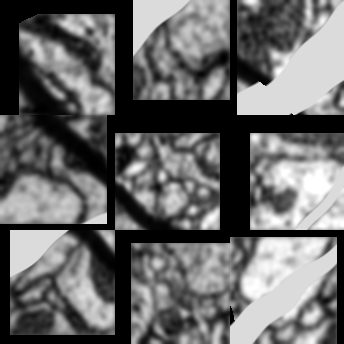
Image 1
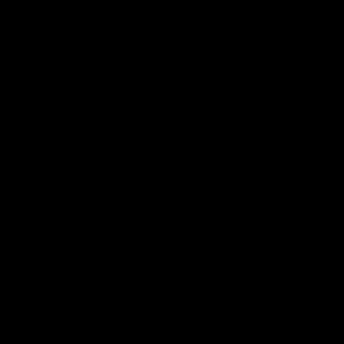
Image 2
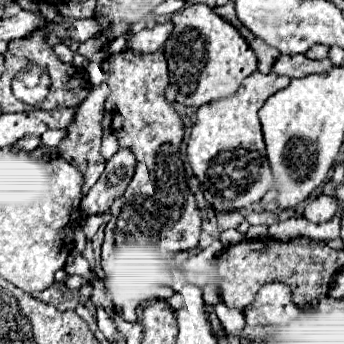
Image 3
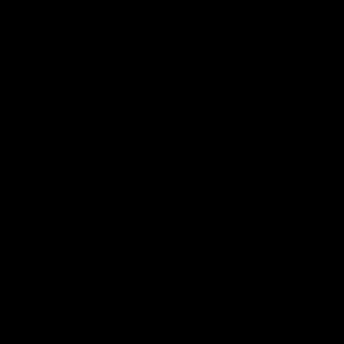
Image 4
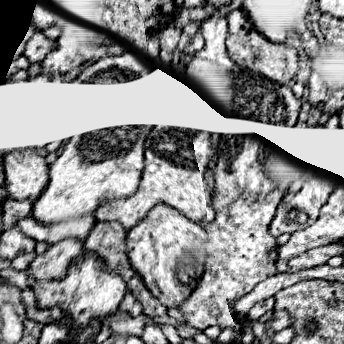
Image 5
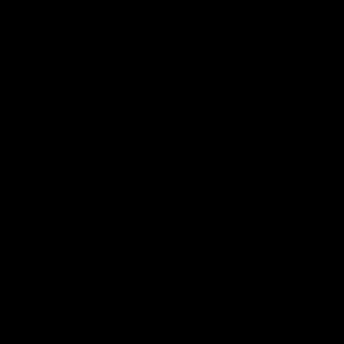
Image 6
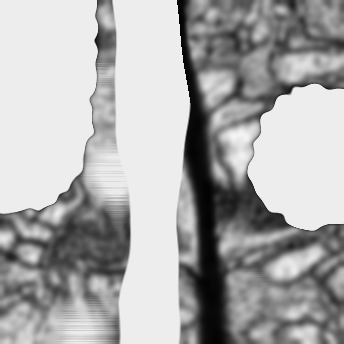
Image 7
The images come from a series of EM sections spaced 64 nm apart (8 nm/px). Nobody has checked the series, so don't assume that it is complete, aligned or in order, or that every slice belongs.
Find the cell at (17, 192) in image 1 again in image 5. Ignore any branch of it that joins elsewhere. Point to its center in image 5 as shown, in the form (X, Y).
(85, 174)

